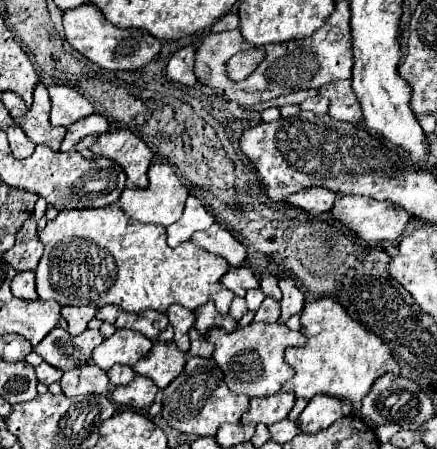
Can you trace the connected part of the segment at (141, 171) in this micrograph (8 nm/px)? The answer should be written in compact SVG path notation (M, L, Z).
M124 128L100 134L90 150L96 156L104 156L122 166L128 176L128 184L138 188L148 186L148 168L152 162L152 152L134 132Z

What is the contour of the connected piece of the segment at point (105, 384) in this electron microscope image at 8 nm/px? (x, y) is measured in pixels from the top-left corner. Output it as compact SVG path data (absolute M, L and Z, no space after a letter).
M94 364L76 366L64 372L60 378L60 386L64 396L68 398L80 396L80 394L110 394L112 392L112 384L106 372Z

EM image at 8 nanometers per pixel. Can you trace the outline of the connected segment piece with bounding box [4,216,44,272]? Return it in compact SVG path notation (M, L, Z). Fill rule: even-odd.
M30 216L28 222L24 222L24 226L18 230L14 248L10 248L10 250L4 252L4 260L16 272L34 270L36 264L38 264L38 260L40 260L42 250L44 250L44 246L38 240L38 234L36 234L36 220L34 220L34 216Z

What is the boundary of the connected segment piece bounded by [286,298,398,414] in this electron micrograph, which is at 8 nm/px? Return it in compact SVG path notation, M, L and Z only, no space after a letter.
M330 298L304 306L302 334L306 336L306 346L286 350L286 362L296 370L288 388L296 398L310 400L316 394L328 394L332 398L350 402L352 414L358 414L360 398L372 390L376 378L386 372L398 372L398 364L394 362L388 346L374 334L368 334L362 324L352 320L348 312Z

